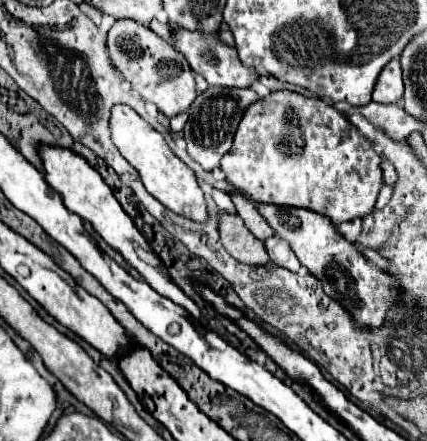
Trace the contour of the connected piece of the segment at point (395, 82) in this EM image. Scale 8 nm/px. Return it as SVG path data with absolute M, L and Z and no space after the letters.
M391 60L383 74L379 74L379 82L373 90L373 100L381 104L397 104L403 96L403 80L401 80L401 66L397 60Z

